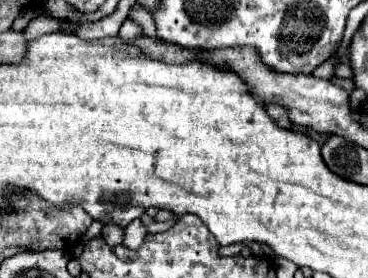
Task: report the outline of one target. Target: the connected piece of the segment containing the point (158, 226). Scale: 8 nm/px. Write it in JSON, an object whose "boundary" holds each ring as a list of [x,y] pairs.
{"boundary":[[[146,213],[143,214],[140,219],[143,224],[149,228],[151,234],[157,234],[157,232],[163,232],[163,230],[169,230],[169,228],[171,228],[171,222],[155,222],[155,220]]]}

